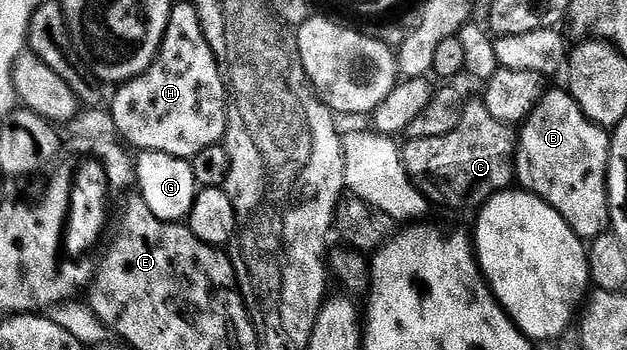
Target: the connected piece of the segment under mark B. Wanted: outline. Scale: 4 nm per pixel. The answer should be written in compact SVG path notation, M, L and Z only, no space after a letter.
M547 90L544 91L543 99L540 100L538 108L527 117L525 123L522 125L521 131L518 133L515 175L518 183L522 185L526 191L532 192L534 196L539 196L546 204L553 206L553 210L557 210L557 214L561 214L561 218L565 218L565 222L569 222L569 226L583 241L590 242L596 240L598 236L604 235L604 233L611 228L611 203L607 200L607 167L609 166L610 157L611 136L609 135L608 129L600 128L599 125L594 124L594 122L583 113L579 103L571 97L570 91L551 92L551 90Z

